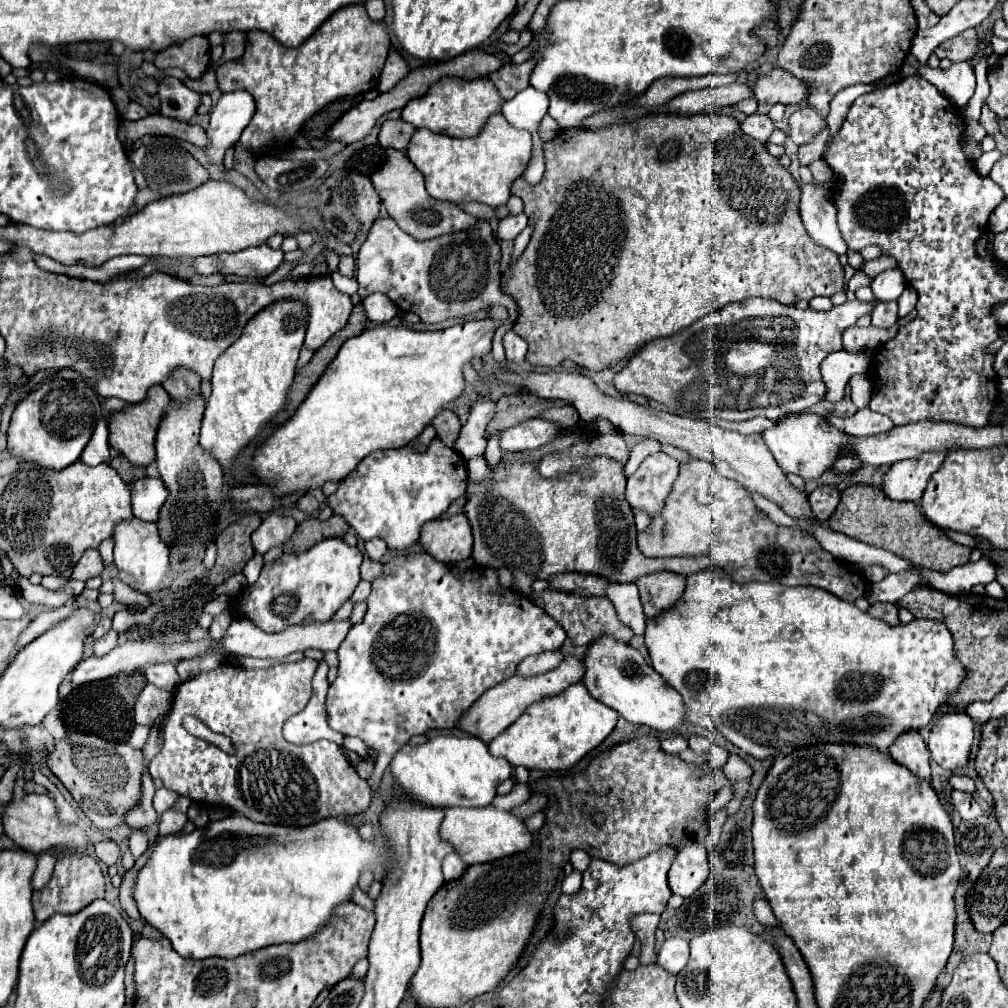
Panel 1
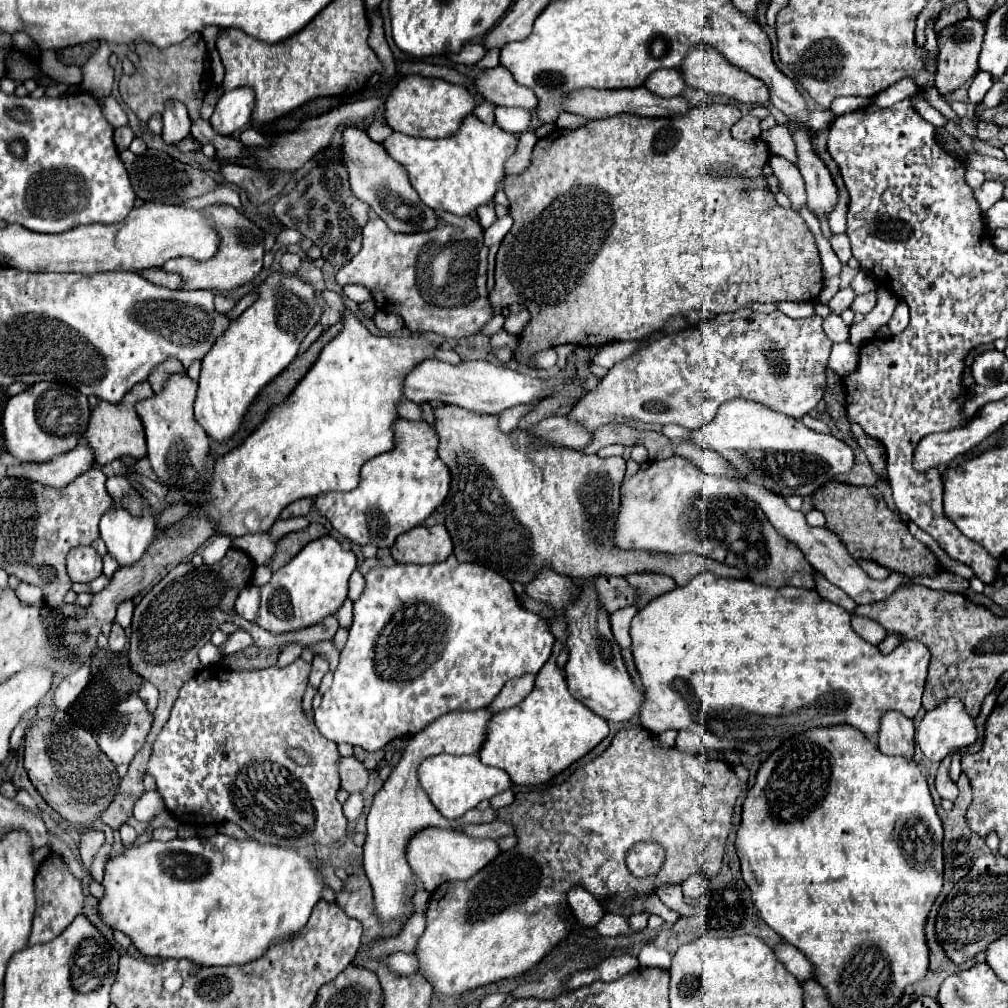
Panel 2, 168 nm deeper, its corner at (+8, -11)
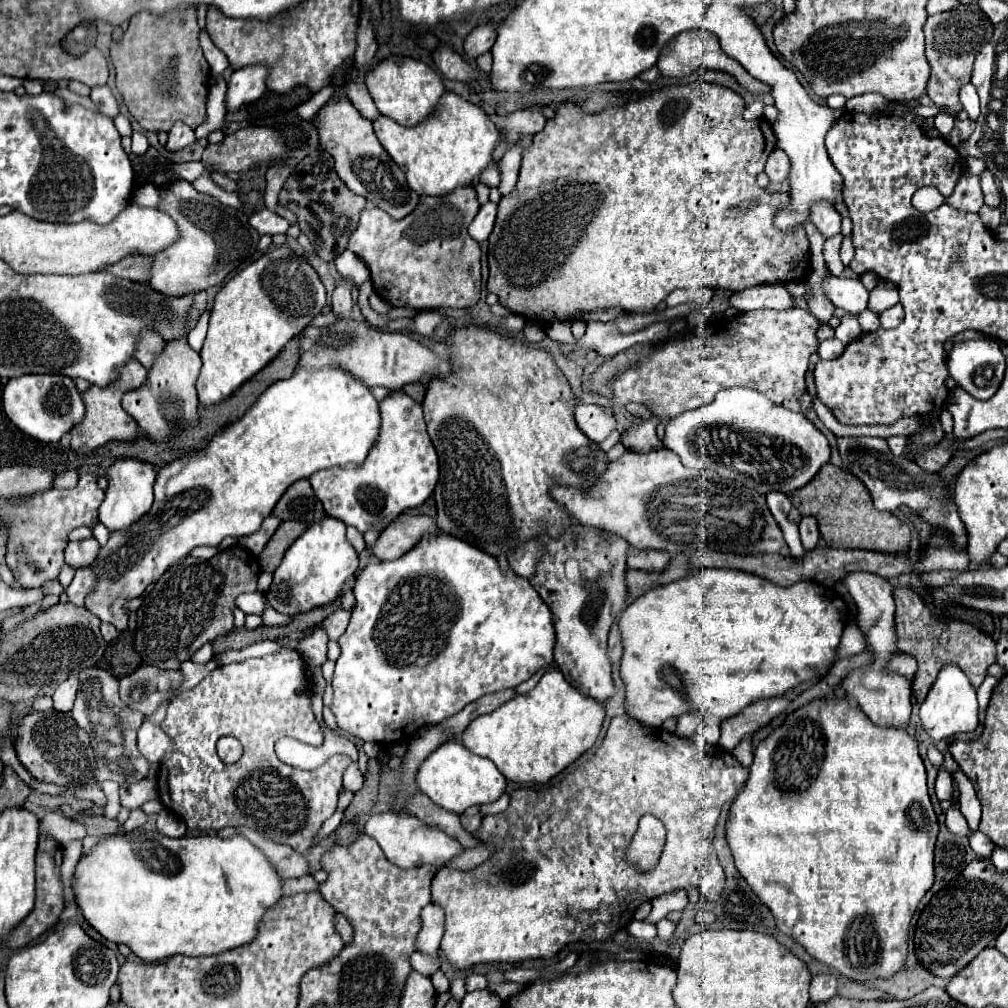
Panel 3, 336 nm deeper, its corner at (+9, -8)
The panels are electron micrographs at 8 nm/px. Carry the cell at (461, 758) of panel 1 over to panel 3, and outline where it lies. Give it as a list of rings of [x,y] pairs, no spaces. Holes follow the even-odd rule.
[[[449,740],[423,760],[423,764],[417,770],[417,786],[437,806],[455,814],[463,814],[469,806],[495,802],[503,794],[507,780],[491,760],[477,758],[475,754],[467,752],[461,742]]]

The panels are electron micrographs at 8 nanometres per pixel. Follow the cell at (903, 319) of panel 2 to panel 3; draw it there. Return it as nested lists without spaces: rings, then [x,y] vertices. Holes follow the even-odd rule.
[[[895,304],[893,308],[887,308],[879,314],[879,322],[883,328],[895,328],[899,322],[903,322],[903,306]]]

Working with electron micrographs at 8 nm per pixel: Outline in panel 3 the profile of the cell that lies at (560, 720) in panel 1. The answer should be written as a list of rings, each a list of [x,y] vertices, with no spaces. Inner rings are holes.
[[[549,668],[531,692],[517,694],[491,714],[475,718],[461,740],[469,752],[489,758],[507,780],[543,784],[595,744],[603,718],[601,702],[573,688],[559,668]]]

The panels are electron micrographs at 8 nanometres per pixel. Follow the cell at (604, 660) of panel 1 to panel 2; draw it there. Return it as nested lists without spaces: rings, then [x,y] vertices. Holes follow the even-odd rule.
[[[588,585],[582,587],[580,599],[568,605],[566,617],[568,617],[568,629],[570,629],[568,633],[570,669],[566,663],[564,673],[566,673],[566,683],[570,693],[602,719],[614,721],[614,723],[630,723],[634,717],[640,715],[646,695],[630,679],[630,673],[620,655],[620,645],[612,637],[608,613],[600,609],[594,591]],[[568,671],[570,671],[570,681],[568,681]]]

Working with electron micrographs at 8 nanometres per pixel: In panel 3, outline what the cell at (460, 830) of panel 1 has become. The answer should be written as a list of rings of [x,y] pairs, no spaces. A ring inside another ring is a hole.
[[[381,812],[381,814],[371,814],[369,820],[365,822],[363,832],[377,840],[381,846],[383,854],[387,856],[389,862],[397,864],[399,868],[413,868],[413,866],[423,866],[429,864],[435,870],[439,870],[443,864],[453,860],[457,854],[463,852],[457,840],[451,836],[443,834],[443,830],[435,826],[427,826],[423,820],[409,816],[409,814],[399,814],[399,812]]]

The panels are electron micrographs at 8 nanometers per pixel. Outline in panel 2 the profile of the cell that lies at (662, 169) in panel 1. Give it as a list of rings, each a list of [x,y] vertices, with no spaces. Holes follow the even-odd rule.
[[[710,105],[694,107],[692,113],[674,119],[648,119],[638,115],[614,115],[608,119],[596,119],[578,127],[574,131],[556,129],[548,137],[542,137],[534,151],[530,165],[520,175],[510,175],[504,179],[502,189],[510,201],[510,215],[514,219],[512,231],[504,237],[496,255],[496,285],[490,291],[490,303],[494,309],[510,307],[518,303],[526,307],[532,315],[528,327],[520,337],[520,347],[514,359],[526,367],[536,367],[532,357],[540,351],[574,343],[580,347],[600,347],[618,341],[642,341],[644,337],[658,333],[666,323],[678,315],[686,317],[690,311],[712,311],[730,313],[738,311],[750,303],[782,303],[782,301],[812,301],[820,295],[824,287],[822,263],[816,249],[812,231],[806,227],[804,219],[776,203],[774,193],[768,187],[768,179],[762,173],[768,161],[768,145],[758,141],[736,141],[730,135],[730,127],[740,119],[740,111],[732,105]]]

